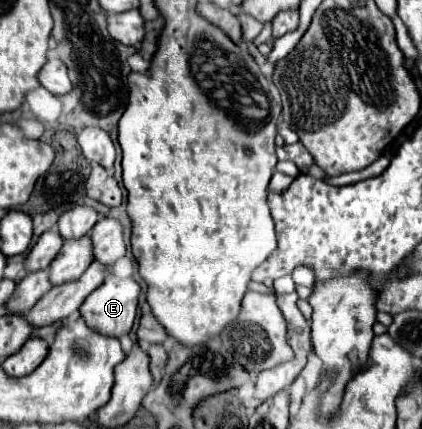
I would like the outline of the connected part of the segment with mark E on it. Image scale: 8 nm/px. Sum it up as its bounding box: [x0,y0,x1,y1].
[81,275,141,337]

